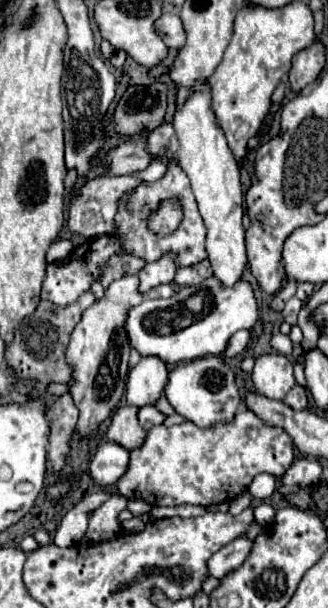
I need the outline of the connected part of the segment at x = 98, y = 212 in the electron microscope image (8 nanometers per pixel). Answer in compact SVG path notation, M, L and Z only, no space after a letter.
M108 175L108 177L96 177L92 181L88 181L78 197L72 199L70 203L70 219L68 219L68 229L72 235L80 235L82 237L100 237L100 235L110 235L116 231L116 213L120 203L126 199L126 195L136 189L142 183L142 179L134 177L134 175L124 175L124 177L116 177L116 175Z

